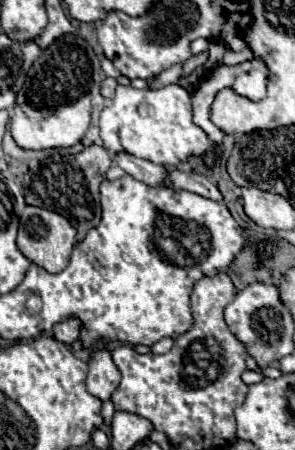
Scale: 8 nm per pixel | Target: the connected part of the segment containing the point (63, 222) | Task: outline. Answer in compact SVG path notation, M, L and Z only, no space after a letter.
M26 206L22 218L20 218L20 230L18 230L18 248L20 252L46 272L62 272L68 266L70 252L74 248L76 240L76 228L66 220L64 216L58 216L56 212L50 212L46 208L38 206Z

